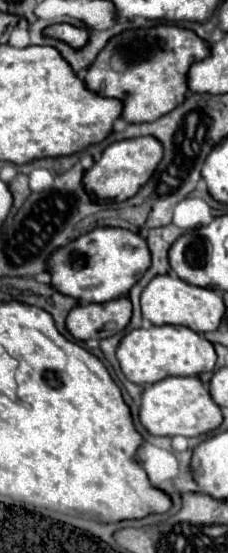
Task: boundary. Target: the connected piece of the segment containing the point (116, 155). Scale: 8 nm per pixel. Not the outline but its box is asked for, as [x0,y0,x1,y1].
[83,137,163,203]

